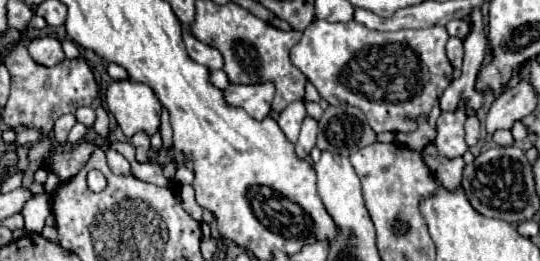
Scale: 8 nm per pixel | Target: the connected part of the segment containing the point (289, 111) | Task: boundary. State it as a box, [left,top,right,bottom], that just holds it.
[277,100,307,142]

